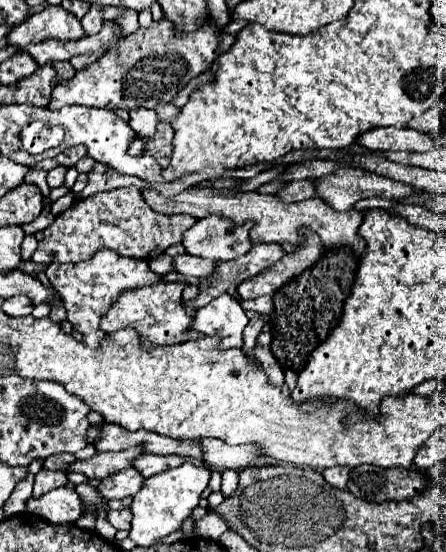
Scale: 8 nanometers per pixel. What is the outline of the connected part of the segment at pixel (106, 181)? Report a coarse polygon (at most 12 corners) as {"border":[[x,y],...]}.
{"border":[[104,164],[88,172],[88,184],[78,198],[120,186],[150,186],[136,176],[112,172]]}

